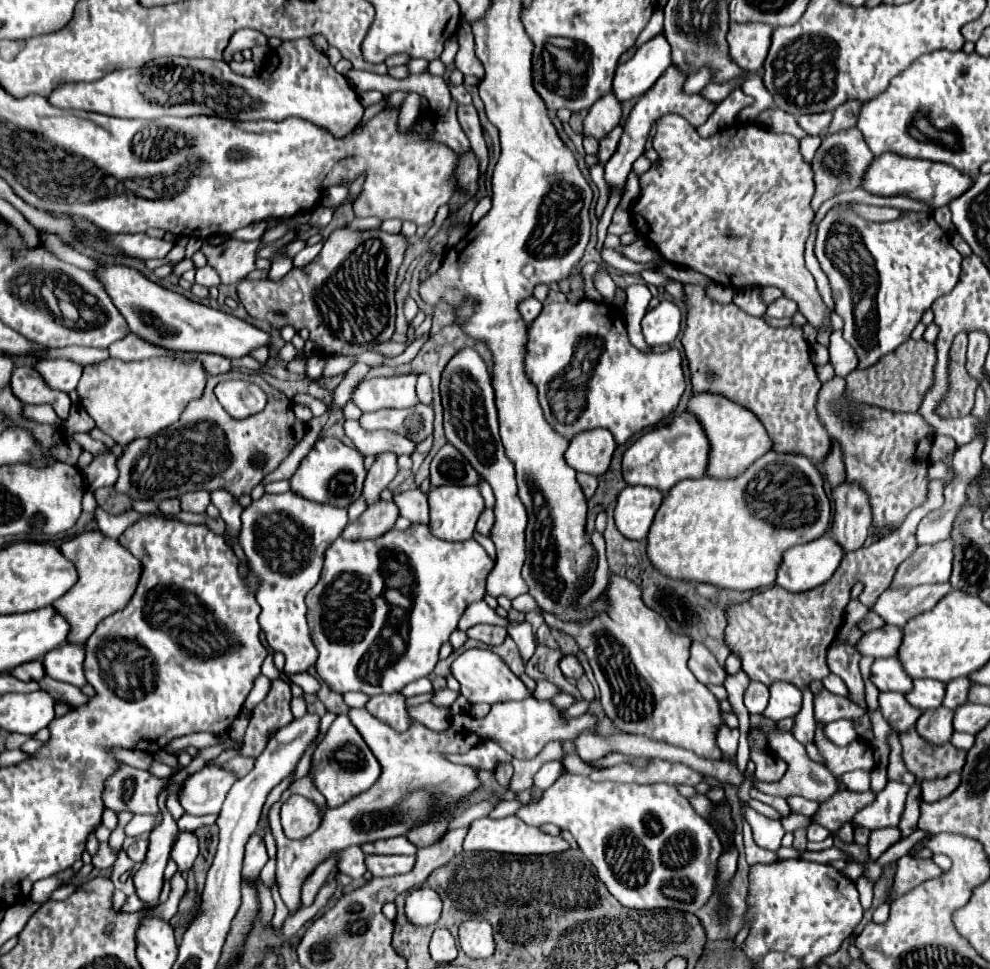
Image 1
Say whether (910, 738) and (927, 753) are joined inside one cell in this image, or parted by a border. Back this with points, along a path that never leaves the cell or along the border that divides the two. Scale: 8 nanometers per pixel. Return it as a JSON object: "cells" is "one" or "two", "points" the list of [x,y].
{"cells":"one","points":[[920,744]]}

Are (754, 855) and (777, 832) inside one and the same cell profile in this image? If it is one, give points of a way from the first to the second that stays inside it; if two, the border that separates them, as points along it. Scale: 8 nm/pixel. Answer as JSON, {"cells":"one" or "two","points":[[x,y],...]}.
{"cells":"two","points":[[744,808],[745,818],[749,823],[749,828],[752,830],[754,843],[762,849],[776,852]]}

